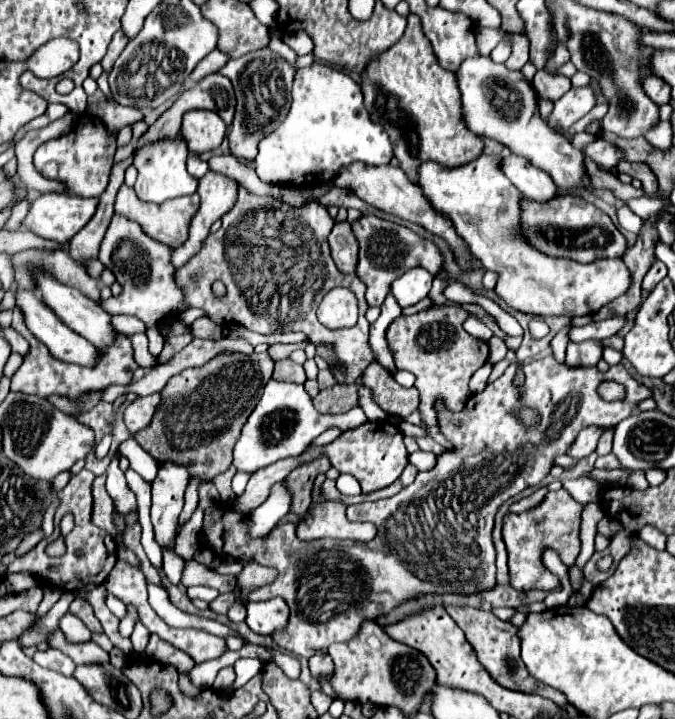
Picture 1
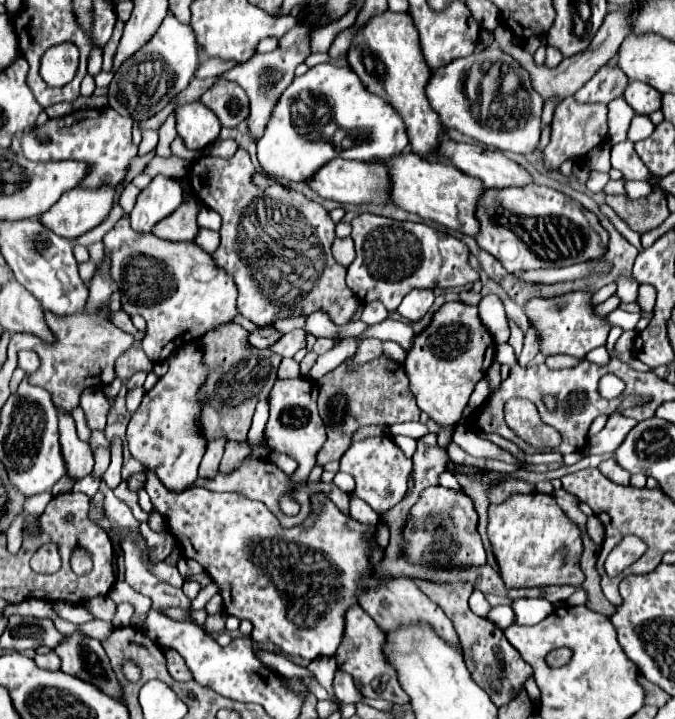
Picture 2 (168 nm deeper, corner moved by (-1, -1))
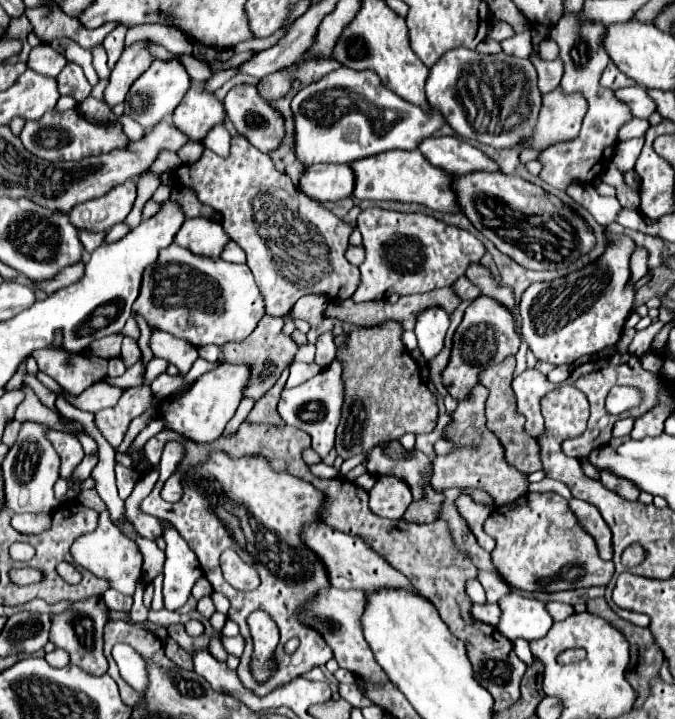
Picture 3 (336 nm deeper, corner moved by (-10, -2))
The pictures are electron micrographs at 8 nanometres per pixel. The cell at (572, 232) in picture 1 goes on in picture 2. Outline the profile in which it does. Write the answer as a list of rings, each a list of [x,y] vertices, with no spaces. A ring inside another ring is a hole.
[[[529,183],[525,187],[505,187],[505,189],[485,189],[485,195],[477,201],[475,215],[479,221],[477,243],[481,249],[489,251],[507,271],[529,271],[529,269],[559,269],[575,263],[585,263],[601,257],[607,251],[607,231],[599,225],[597,217],[583,209],[571,197],[551,189]]]

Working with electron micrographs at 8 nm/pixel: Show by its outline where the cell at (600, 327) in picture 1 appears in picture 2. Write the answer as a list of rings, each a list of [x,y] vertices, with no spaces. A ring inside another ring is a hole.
[[[615,309],[613,313],[609,313],[607,319],[609,319],[611,325],[619,325],[623,329],[635,329],[635,325],[641,319],[641,315],[639,313],[627,313],[623,309]]]

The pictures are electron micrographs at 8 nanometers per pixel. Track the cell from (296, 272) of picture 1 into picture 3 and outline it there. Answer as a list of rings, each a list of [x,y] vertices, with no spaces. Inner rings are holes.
[[[236,136],[228,158],[204,150],[198,162],[182,168],[188,168],[190,178],[182,180],[176,174],[176,184],[192,186],[200,202],[222,214],[224,232],[246,252],[246,264],[260,288],[268,316],[286,316],[306,294],[352,298],[360,284],[358,268],[344,258],[352,228],[302,194],[286,174],[274,168],[268,154],[254,148],[244,136]]]

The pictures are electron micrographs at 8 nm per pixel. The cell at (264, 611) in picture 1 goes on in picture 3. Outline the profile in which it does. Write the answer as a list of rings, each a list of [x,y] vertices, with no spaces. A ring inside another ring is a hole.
[[[222,636],[222,644],[224,644],[224,648],[226,648],[230,654],[240,656],[240,654],[244,652],[244,638],[242,638],[242,636],[234,636],[234,638]]]

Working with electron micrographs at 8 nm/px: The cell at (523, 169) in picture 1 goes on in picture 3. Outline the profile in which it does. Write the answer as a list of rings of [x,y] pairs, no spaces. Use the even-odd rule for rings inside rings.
[[[454,136],[446,138],[426,138],[418,146],[424,158],[442,168],[452,176],[462,176],[468,172],[498,172],[500,166],[486,156],[480,148],[458,140]]]

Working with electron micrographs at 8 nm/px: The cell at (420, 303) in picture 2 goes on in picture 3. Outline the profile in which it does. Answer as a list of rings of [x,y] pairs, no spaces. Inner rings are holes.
[[[430,306],[418,312],[414,332],[418,336],[418,348],[426,356],[426,360],[440,352],[448,326],[448,314],[440,306]]]

